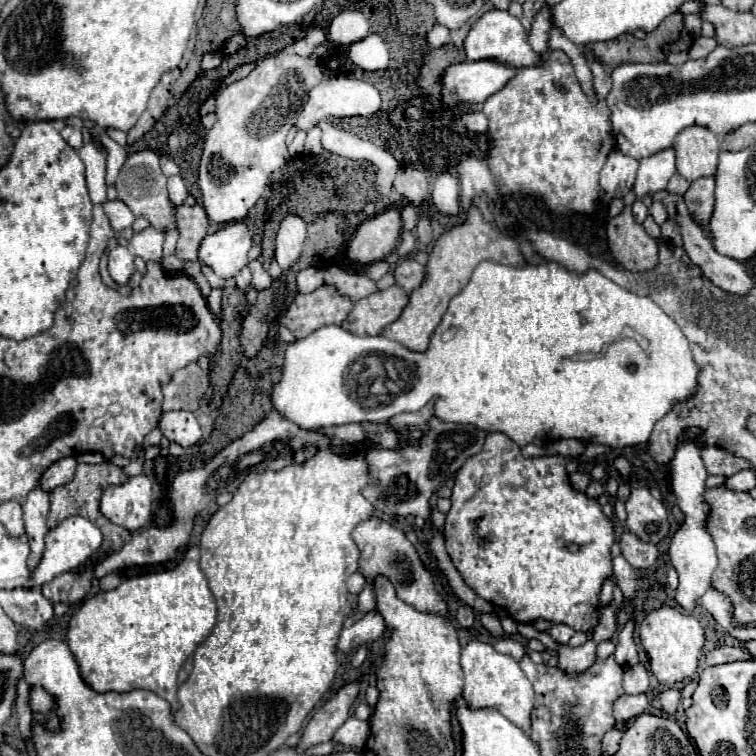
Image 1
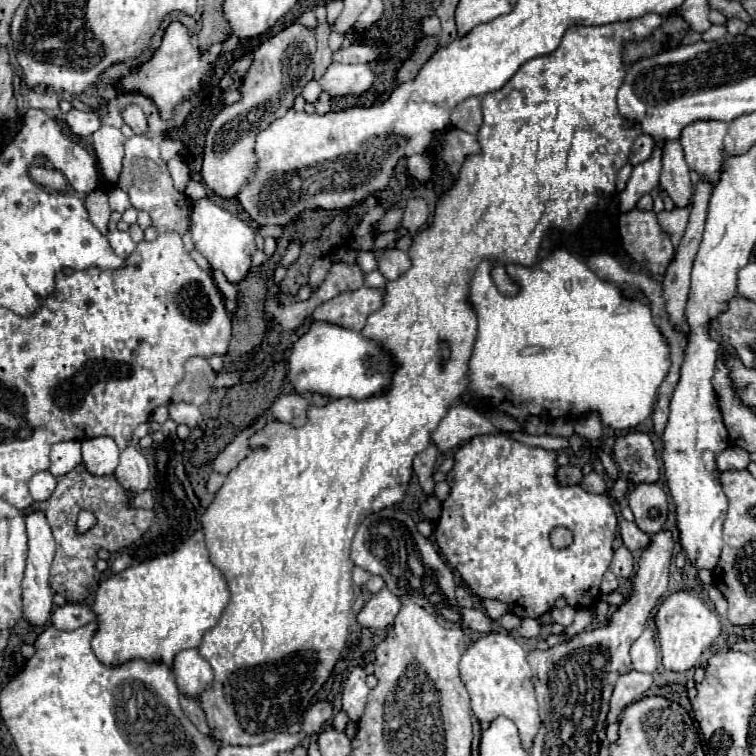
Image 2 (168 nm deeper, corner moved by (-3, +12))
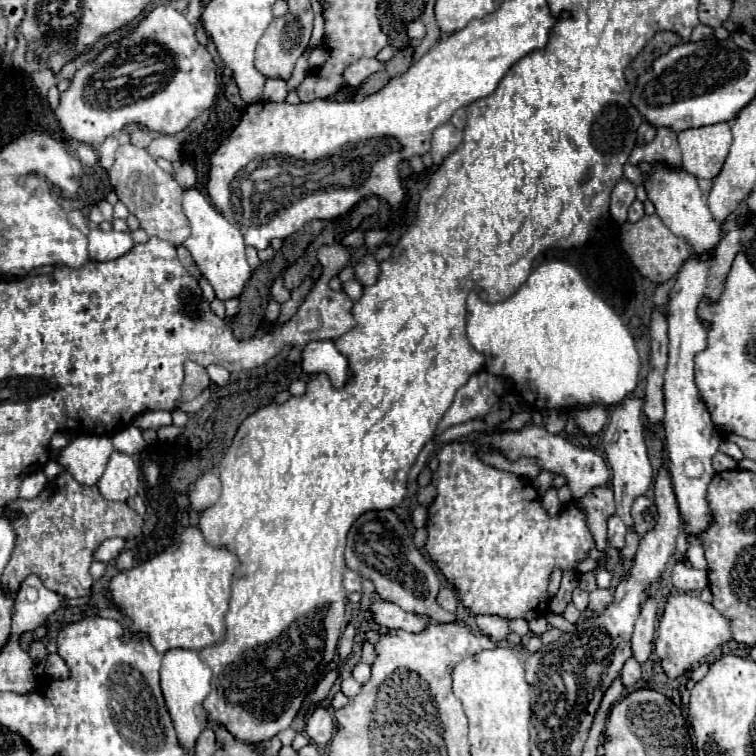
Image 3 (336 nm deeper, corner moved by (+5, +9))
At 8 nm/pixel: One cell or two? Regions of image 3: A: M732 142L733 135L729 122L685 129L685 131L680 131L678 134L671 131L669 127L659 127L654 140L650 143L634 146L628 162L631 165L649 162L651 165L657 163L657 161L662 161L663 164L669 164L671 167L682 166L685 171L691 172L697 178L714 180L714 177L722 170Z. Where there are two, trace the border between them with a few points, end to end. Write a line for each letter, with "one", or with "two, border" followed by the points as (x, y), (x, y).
A: two, border (677, 134), (676, 140), (680, 150), (681, 165)

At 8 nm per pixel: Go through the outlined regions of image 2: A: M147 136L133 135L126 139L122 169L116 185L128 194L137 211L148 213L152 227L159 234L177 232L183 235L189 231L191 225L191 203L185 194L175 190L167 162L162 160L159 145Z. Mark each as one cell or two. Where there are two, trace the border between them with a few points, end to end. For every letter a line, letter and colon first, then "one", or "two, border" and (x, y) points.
A: one

